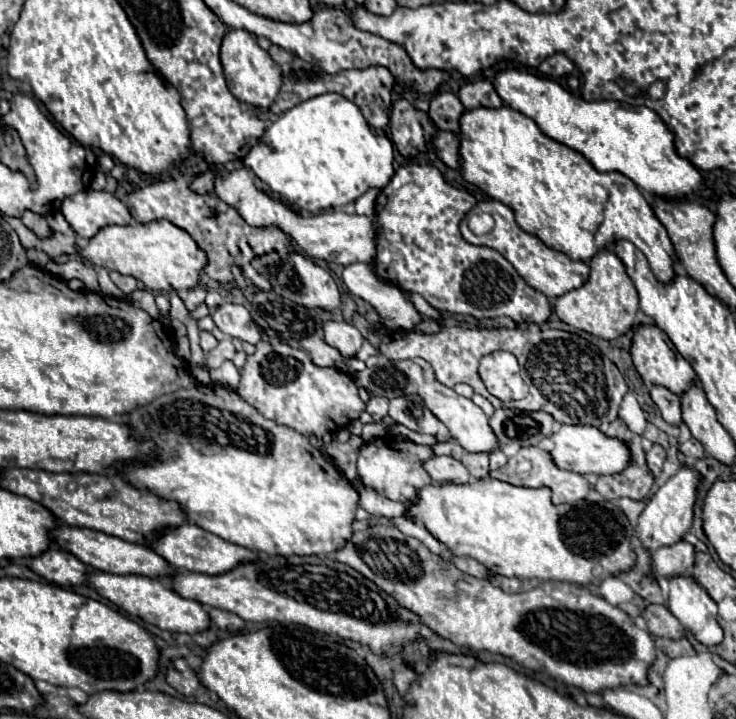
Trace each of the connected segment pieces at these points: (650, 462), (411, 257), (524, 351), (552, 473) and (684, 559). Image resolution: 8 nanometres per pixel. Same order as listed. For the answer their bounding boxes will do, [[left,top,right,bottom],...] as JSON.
[[647,444,667,478],[375,164,551,324],[379,326,627,426],[489,446,591,504],[651,538,695,578]]

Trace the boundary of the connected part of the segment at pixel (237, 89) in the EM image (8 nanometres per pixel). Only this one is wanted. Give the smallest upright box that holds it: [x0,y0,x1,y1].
[221,30,281,108]

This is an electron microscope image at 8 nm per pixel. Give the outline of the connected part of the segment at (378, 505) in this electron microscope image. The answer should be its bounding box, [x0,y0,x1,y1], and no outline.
[359,488,413,520]

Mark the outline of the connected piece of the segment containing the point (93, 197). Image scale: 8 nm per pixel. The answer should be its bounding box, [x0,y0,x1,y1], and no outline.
[61,188,133,238]

